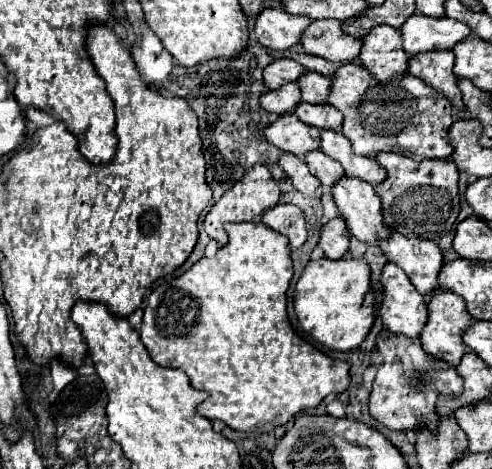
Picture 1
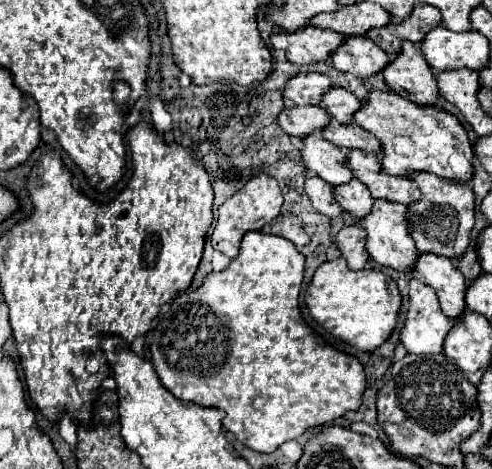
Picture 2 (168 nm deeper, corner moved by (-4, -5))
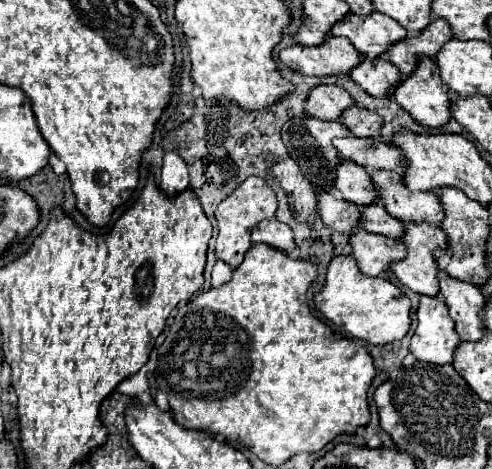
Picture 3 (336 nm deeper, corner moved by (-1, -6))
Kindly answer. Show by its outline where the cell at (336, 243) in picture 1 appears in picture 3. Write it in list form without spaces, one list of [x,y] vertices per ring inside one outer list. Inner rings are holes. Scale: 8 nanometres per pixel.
[[[356,228],[350,236],[350,248],[360,272],[366,276],[380,276],[388,270],[390,262],[406,256],[406,248],[398,240],[382,234],[370,234],[362,228]]]

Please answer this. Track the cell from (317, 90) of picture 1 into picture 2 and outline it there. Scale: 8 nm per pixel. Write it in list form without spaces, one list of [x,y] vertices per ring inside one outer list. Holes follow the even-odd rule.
[[[333,87],[327,91],[327,95],[321,99],[321,107],[333,117],[337,125],[353,123],[353,113],[363,107],[363,103],[349,91],[341,87]]]

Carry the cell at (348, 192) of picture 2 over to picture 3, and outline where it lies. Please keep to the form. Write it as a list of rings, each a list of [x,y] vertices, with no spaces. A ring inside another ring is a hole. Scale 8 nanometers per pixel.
[[[380,202],[360,206],[360,226],[366,232],[384,234],[384,236],[390,236],[390,238],[400,238],[400,234],[404,232],[402,222],[398,218],[390,216]]]

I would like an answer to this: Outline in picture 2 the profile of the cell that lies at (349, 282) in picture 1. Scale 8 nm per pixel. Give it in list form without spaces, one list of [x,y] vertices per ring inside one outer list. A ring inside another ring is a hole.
[[[341,257],[325,261],[315,271],[305,295],[305,303],[311,317],[321,323],[331,335],[357,349],[373,351],[383,345],[397,327],[401,311],[401,293],[397,289],[397,283],[389,275],[373,269],[351,271],[345,259]]]

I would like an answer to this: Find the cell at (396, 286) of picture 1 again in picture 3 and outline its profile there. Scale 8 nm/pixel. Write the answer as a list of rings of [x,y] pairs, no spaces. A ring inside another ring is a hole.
[[[420,296],[416,320],[418,326],[410,340],[410,352],[424,362],[452,364],[460,336],[448,316],[448,306],[438,296]]]

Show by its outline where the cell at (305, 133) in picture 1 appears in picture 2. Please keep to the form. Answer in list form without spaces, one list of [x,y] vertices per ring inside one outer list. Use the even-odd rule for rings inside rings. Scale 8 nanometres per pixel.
[[[309,135],[303,141],[301,159],[305,167],[317,173],[321,179],[325,179],[333,187],[353,179],[353,173],[345,163],[345,155],[349,155],[349,151],[321,139],[319,135]]]

